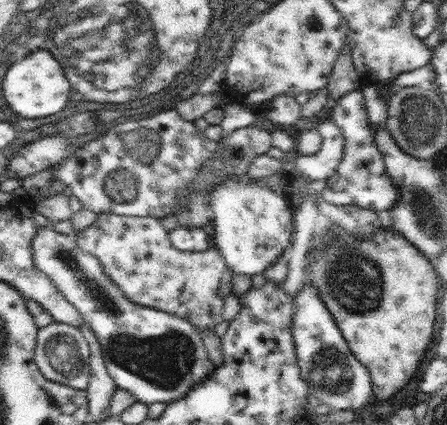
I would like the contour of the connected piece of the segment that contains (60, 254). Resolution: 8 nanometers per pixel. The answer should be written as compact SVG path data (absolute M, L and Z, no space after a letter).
M48 224L31 236L30 248L31 259L35 266L49 276L59 292L75 305L84 318L84 322L96 334L101 343L106 369L115 381L117 388L133 394L136 401L144 402L147 405L157 402L165 404L175 402L187 395L189 390L193 390L196 384L199 384L215 370L216 366L209 358L200 333L192 324L168 312L161 312L155 308L131 302L116 286L113 279L104 273L103 265L99 263L99 260L77 245L74 236L61 234L55 230L53 224Z

